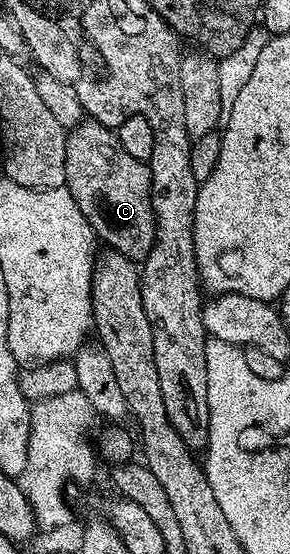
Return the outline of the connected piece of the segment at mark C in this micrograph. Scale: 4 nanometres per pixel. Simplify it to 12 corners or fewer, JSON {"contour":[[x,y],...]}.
{"contour":[[110,127],[68,131],[69,191],[109,250],[144,263],[153,178]]}

